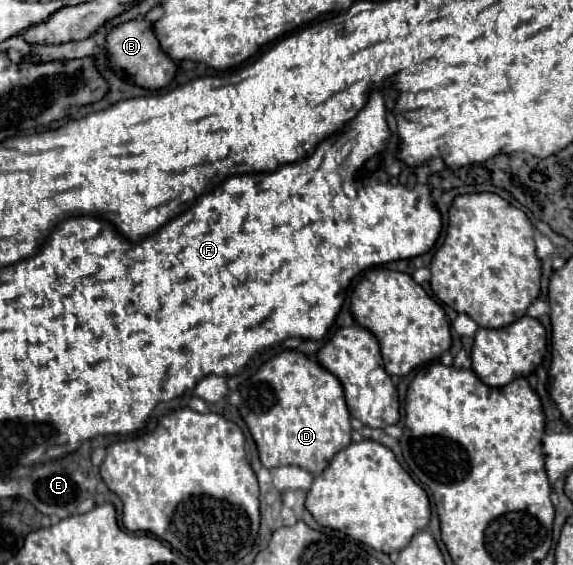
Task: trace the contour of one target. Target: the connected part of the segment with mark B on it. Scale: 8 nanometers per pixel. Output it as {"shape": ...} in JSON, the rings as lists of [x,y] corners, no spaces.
{"shape":[[[141,18],[141,20],[129,20],[129,22],[119,24],[107,34],[107,42],[109,42],[109,54],[111,54],[113,68],[125,70],[131,76],[131,80],[135,80],[137,86],[159,90],[159,88],[165,88],[173,80],[177,64],[173,58],[161,52],[159,40],[153,32],[153,24],[149,20]]]}

